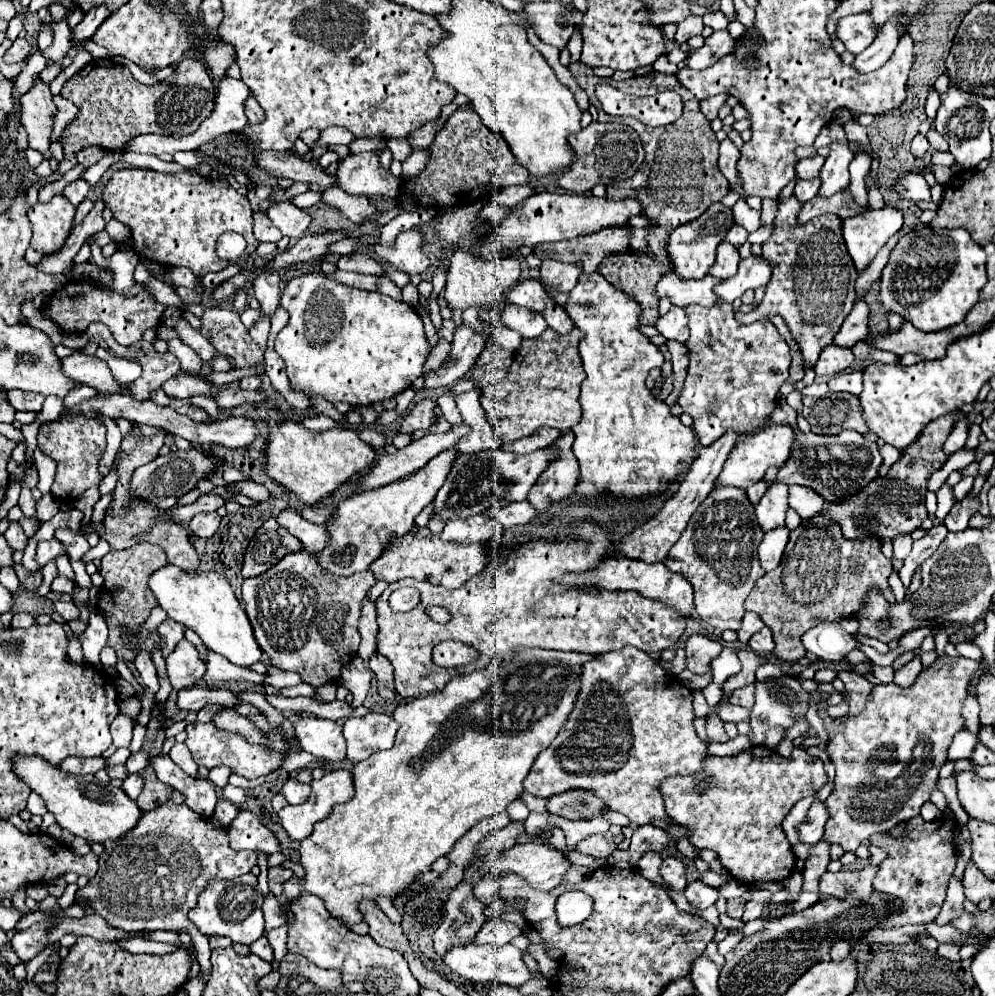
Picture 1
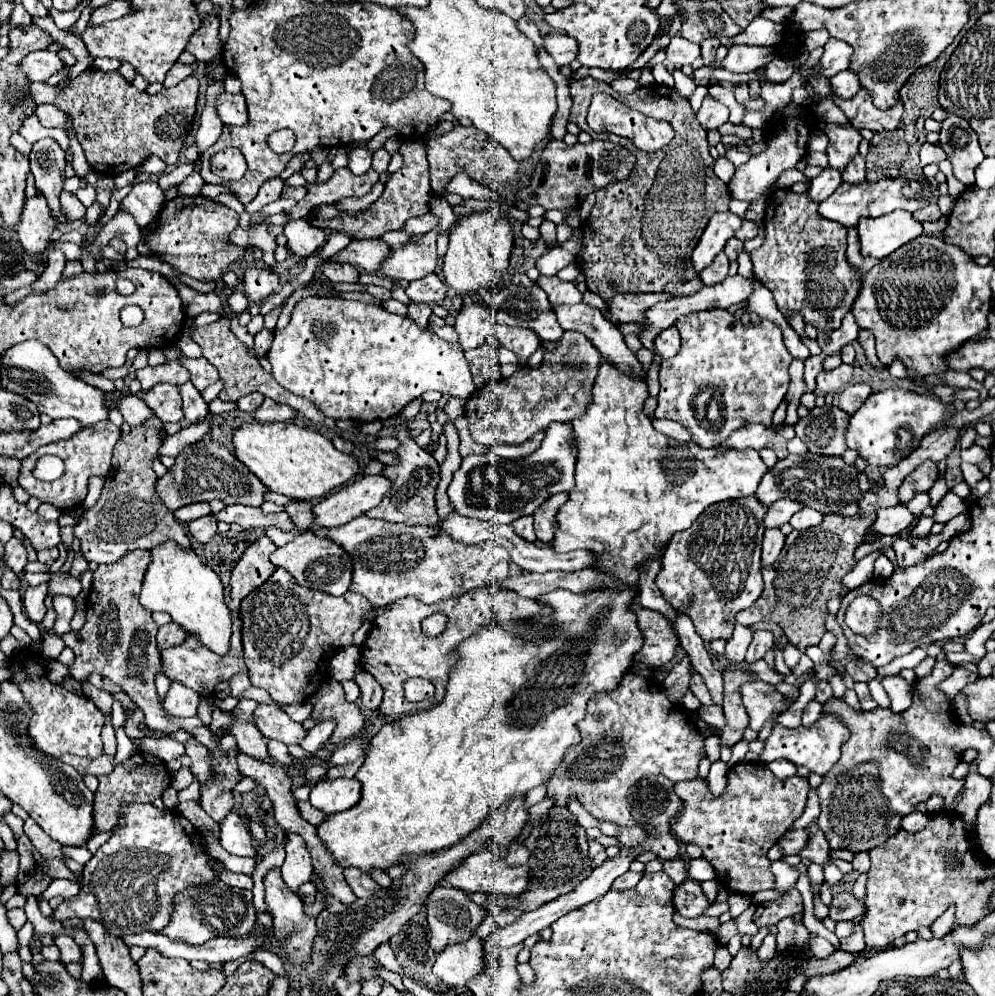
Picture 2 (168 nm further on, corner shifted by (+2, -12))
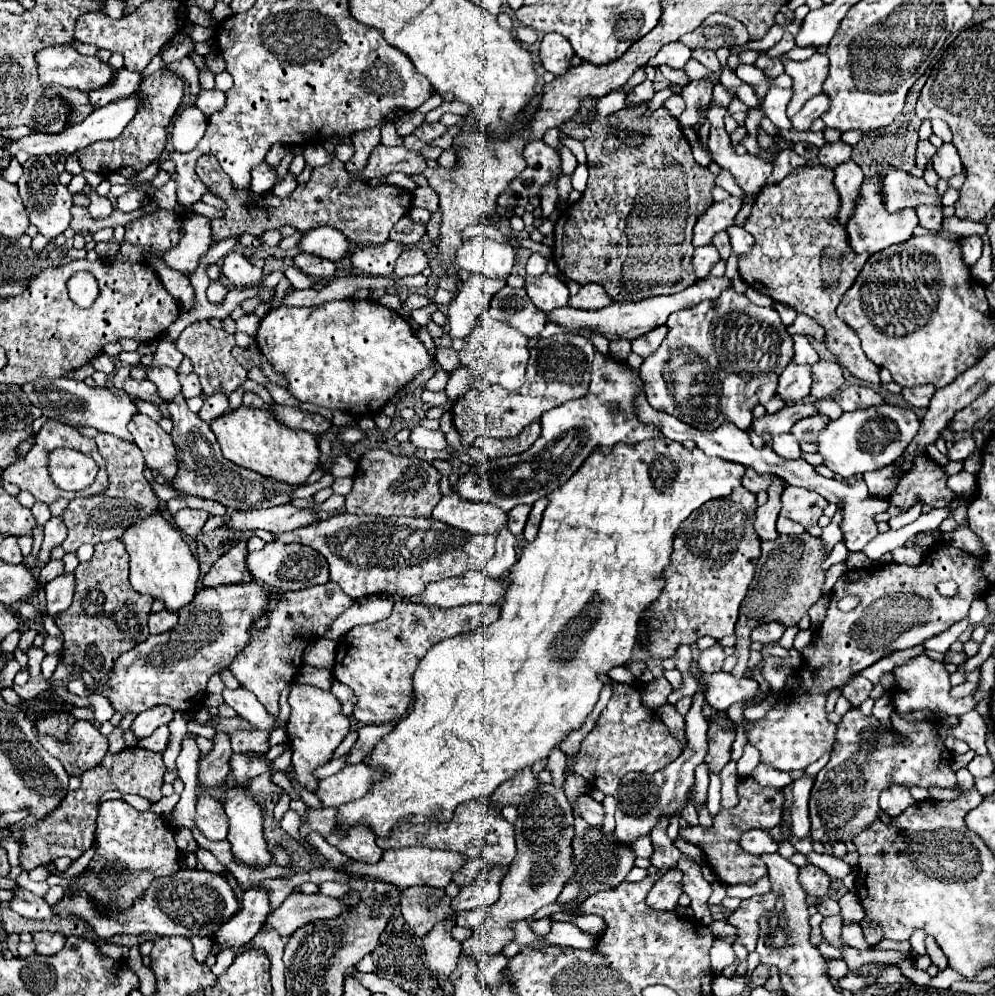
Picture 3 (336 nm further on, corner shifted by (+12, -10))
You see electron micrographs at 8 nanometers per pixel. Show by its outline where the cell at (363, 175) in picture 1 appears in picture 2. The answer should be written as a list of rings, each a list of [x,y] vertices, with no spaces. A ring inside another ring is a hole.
[[[352,149],[350,151],[348,169],[354,175],[364,175],[370,171],[370,167],[372,167],[372,153],[370,151],[366,151],[366,149]]]

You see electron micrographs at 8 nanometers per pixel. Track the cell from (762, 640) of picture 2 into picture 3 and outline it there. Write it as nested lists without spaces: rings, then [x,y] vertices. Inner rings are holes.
[[[772,621],[772,623],[764,623],[764,625],[758,625],[754,631],[752,631],[752,641],[760,641],[760,643],[774,643],[774,641],[778,641],[780,637],[782,637],[782,633],[784,633],[784,625],[782,623],[776,623],[776,621]]]

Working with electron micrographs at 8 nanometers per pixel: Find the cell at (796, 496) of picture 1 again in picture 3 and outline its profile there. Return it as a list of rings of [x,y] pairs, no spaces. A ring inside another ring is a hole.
[[[778,517],[776,527],[778,527],[780,535],[802,535],[804,533],[802,525],[796,525],[794,521],[788,521],[786,517]]]

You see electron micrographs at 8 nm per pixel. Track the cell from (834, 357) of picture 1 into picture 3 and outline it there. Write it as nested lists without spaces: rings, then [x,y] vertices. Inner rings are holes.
[[[818,361],[812,365],[812,397],[824,399],[836,395],[844,385],[844,375],[838,363]]]

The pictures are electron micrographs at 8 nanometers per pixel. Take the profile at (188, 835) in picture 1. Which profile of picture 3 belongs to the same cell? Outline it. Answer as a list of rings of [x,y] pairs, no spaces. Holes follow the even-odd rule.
[[[122,799],[104,801],[98,809],[96,853],[86,873],[66,893],[92,893],[96,905],[112,909],[128,909],[132,901],[144,895],[144,889],[154,877],[172,875],[178,871],[180,851],[174,843],[174,831],[154,813],[136,811]]]

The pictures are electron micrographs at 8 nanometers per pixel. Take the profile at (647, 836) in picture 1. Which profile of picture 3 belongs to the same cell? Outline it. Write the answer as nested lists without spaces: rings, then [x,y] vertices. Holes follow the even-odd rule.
[[[578,795],[576,797],[576,811],[588,821],[588,825],[598,827],[604,821],[604,809],[598,801],[594,801],[590,795]]]

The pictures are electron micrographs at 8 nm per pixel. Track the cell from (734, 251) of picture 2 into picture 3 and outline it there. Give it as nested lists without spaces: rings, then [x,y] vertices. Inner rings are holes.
[[[720,231],[720,233],[716,233],[716,235],[714,235],[714,239],[712,239],[712,243],[714,243],[714,247],[720,251],[720,257],[726,261],[726,259],[730,257],[730,253],[732,253],[732,247],[730,247],[730,237],[728,237],[728,233],[726,233],[726,231]]]

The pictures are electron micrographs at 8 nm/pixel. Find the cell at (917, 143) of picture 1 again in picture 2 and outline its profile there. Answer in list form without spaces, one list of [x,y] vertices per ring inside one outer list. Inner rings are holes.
[[[924,143],[920,147],[920,163],[922,167],[928,165],[928,163],[940,163],[946,159],[946,153],[942,151],[942,147],[936,147],[936,145],[930,145],[930,143]]]

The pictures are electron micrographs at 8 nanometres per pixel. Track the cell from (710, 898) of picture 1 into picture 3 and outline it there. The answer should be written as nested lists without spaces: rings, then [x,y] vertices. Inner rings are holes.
[[[668,869],[650,889],[646,903],[658,911],[674,911],[680,895],[682,895],[682,871]]]

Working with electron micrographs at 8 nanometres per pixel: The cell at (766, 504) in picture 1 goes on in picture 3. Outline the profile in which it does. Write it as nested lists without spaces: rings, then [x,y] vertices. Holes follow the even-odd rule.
[[[786,487],[784,497],[782,497],[780,515],[792,521],[798,521],[808,531],[808,527],[818,523],[826,505],[828,501],[822,495],[818,495],[816,491],[808,491],[802,487]]]

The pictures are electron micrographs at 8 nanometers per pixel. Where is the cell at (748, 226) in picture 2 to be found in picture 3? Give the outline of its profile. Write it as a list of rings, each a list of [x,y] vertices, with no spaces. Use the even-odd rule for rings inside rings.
[[[728,227],[728,235],[730,235],[730,241],[732,241],[732,251],[736,255],[744,255],[744,253],[750,253],[752,251],[752,245],[754,245],[754,237],[744,229],[744,227]]]

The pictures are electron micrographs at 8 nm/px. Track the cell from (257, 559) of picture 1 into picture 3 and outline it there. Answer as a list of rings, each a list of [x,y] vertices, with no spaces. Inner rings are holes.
[[[240,541],[234,545],[228,553],[224,553],[210,571],[202,577],[204,587],[216,587],[216,585],[228,585],[228,583],[248,583],[252,581],[252,575],[248,573],[244,561],[246,561],[246,545]]]

